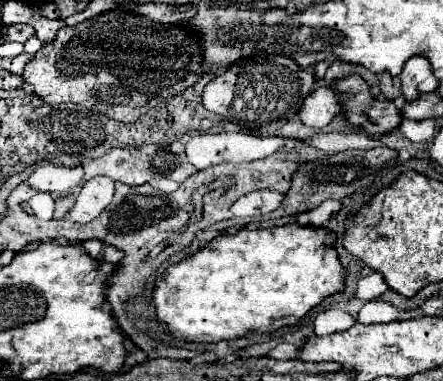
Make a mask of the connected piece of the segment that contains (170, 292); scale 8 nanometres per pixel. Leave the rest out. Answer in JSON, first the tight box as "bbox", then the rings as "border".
{"bbox":[152,223,344,343],"border":[[[286,223],[286,225],[272,225],[272,227],[258,227],[258,229],[240,229],[234,235],[228,233],[220,233],[218,237],[214,237],[206,247],[202,247],[200,251],[196,251],[194,255],[184,257],[182,261],[170,265],[162,277],[156,279],[156,285],[152,289],[152,307],[154,313],[158,317],[158,323],[176,339],[182,341],[198,341],[198,343],[218,343],[222,339],[236,339],[242,337],[248,331],[262,331],[262,333],[270,333],[282,325],[294,325],[298,323],[314,305],[318,305],[324,297],[338,293],[344,289],[344,269],[338,261],[338,253],[332,247],[334,241],[334,233],[322,227],[302,227],[298,223]]]}

